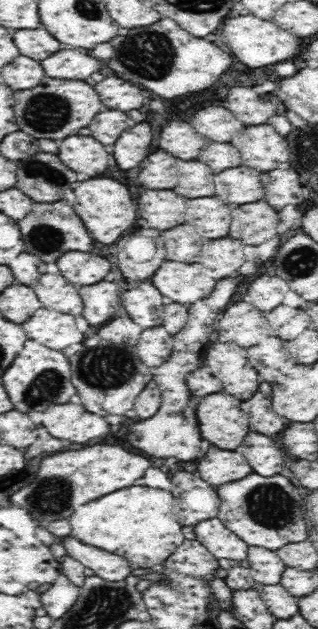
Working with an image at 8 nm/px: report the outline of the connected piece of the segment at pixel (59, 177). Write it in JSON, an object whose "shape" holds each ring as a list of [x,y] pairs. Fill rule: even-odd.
{"shape":[[[39,151],[17,163],[17,179],[19,179],[17,188],[23,191],[34,203],[45,204],[63,199],[63,193],[67,189],[73,189],[73,185],[77,183],[77,173],[63,163],[57,153]]]}

